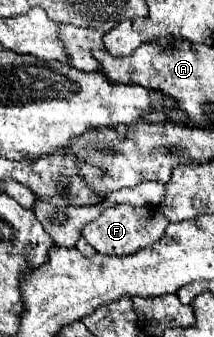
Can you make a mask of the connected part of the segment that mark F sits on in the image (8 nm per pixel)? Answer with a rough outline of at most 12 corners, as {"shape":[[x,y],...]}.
{"shape":[[116,205],[82,229],[106,255],[154,245],[170,221],[158,209]]}

